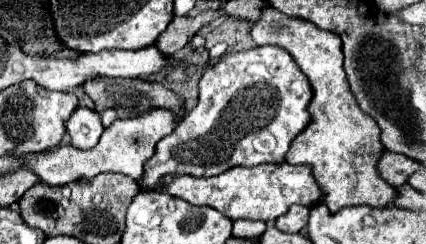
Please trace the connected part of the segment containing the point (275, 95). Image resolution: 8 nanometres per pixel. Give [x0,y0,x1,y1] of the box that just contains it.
[139,46,311,188]

